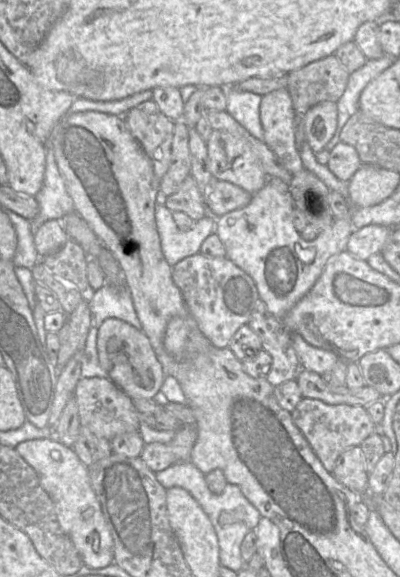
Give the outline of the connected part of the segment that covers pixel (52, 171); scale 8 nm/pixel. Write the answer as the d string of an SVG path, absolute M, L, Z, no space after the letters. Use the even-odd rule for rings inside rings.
M48 148L43 185L34 198L38 202L39 212L30 221L33 232L48 220L60 220L75 212L73 200L67 192L52 149Z

